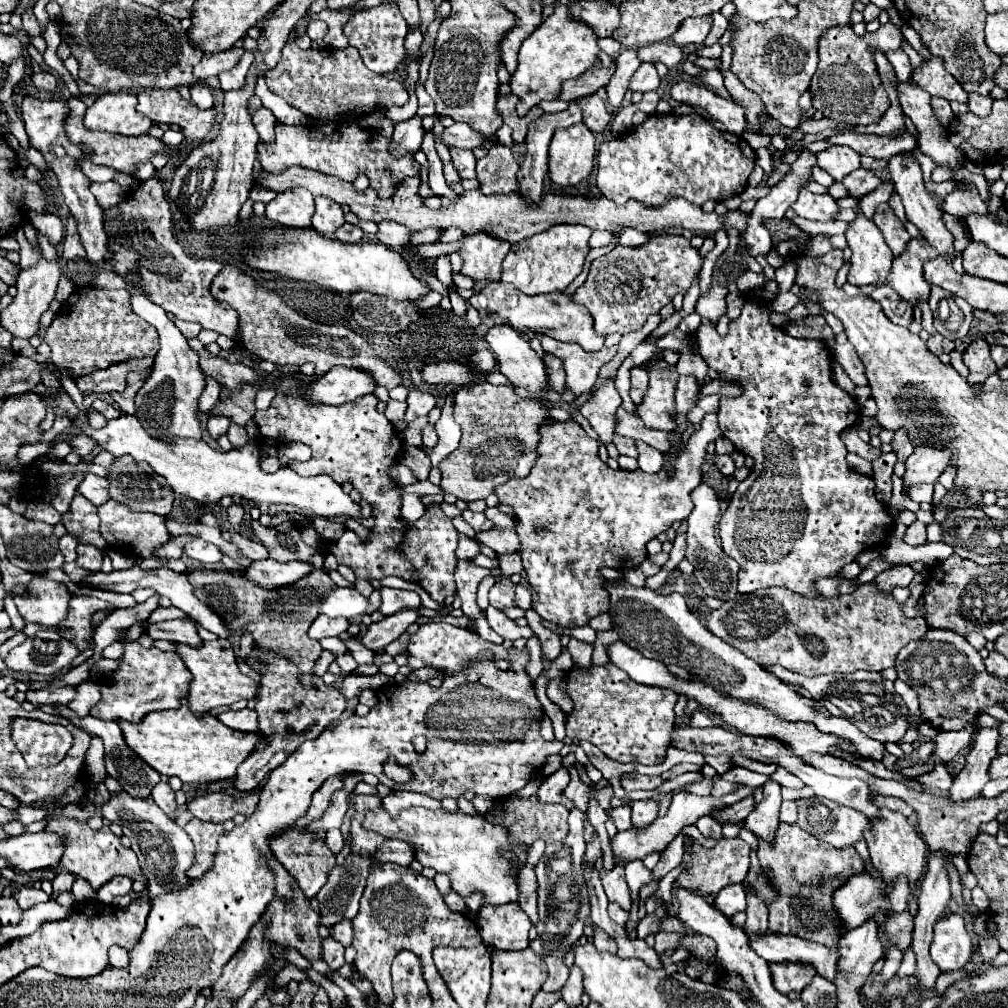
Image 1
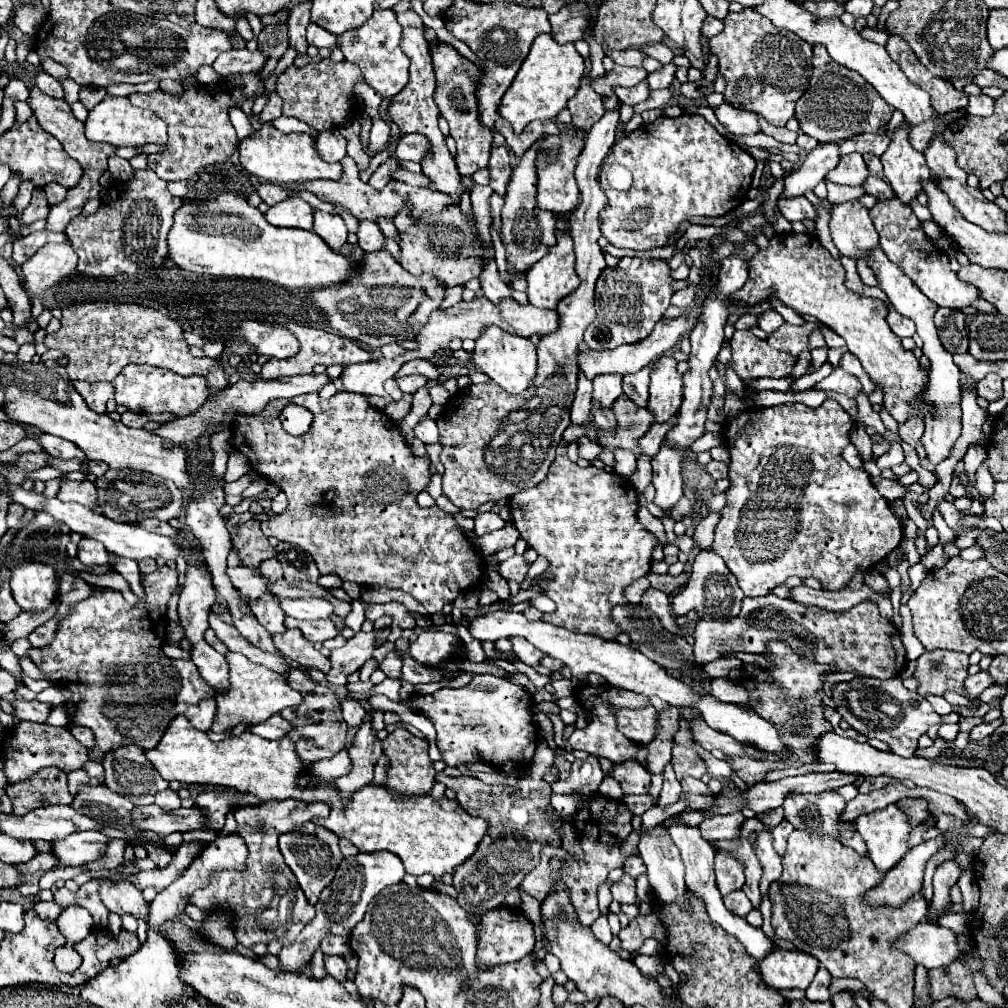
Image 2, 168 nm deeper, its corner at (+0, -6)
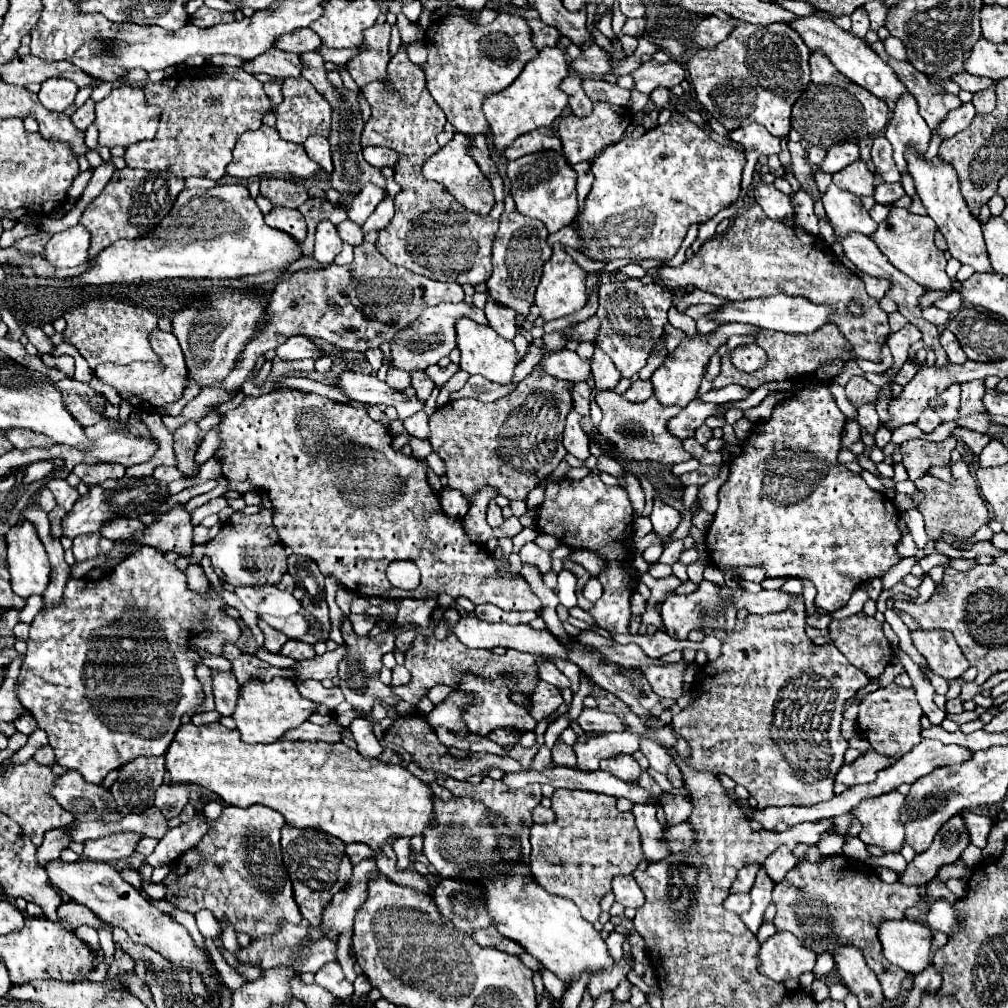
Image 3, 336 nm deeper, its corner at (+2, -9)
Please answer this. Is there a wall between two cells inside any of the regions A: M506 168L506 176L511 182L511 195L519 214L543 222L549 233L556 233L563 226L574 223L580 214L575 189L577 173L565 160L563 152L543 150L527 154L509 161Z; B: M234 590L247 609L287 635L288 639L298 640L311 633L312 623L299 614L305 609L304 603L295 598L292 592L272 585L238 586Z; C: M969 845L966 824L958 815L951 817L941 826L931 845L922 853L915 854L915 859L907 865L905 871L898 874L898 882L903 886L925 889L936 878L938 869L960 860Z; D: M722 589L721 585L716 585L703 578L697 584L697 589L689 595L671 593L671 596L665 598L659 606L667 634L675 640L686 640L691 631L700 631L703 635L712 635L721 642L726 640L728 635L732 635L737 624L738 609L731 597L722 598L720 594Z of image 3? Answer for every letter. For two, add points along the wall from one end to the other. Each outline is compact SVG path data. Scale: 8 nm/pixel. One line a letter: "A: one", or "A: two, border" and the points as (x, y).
A: one
B: two, border (298, 614), (295, 613), (283, 617), (273, 615), (259, 616)
C: one
D: one

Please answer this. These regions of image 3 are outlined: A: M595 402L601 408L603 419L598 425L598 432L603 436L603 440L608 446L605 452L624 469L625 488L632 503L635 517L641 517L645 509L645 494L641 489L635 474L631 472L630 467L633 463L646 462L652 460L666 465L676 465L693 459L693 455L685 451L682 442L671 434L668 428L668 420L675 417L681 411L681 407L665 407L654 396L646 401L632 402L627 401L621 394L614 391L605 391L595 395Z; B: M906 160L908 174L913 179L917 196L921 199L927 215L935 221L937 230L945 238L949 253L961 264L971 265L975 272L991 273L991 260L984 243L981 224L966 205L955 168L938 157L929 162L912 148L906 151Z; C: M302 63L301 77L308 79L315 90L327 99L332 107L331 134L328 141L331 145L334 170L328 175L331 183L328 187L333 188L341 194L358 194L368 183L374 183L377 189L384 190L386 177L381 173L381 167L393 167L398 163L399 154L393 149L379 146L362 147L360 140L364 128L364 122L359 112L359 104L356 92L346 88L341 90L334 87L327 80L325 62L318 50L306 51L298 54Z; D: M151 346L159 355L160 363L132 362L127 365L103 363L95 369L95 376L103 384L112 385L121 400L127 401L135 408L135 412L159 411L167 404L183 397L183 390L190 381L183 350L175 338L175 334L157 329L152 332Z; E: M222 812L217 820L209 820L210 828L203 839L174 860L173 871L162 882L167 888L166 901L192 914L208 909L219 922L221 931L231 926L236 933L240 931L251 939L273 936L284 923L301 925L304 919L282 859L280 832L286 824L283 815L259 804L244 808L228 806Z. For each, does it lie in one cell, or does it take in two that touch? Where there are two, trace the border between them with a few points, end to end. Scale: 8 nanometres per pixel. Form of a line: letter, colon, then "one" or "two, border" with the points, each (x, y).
A: one
B: one
C: two, border (363, 147), (361, 149), (363, 157), (380, 169)
D: one
E: one

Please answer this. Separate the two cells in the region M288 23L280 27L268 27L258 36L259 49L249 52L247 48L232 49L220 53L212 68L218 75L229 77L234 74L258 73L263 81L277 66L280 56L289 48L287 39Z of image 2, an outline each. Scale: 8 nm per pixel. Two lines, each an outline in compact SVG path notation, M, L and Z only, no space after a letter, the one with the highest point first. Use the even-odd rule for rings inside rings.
M288 23L280 27L268 27L262 31L258 36L259 49L264 50L270 59L268 59L267 66L258 75L262 77L263 81L271 74L271 71L277 66L277 62L280 60L280 56L285 54L287 48L289 48L289 42L287 39Z
M234 48L220 53L213 61L212 68L214 72L224 77L242 73L258 73L267 66L270 58L270 55L262 49L249 52L247 48Z

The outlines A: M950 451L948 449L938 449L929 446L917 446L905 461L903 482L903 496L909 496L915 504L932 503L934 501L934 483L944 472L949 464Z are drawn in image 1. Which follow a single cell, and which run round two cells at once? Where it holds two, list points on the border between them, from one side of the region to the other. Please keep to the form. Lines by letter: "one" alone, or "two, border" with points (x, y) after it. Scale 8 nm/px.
A: two, border (933, 484), (915, 484), (907, 491), (908, 495)

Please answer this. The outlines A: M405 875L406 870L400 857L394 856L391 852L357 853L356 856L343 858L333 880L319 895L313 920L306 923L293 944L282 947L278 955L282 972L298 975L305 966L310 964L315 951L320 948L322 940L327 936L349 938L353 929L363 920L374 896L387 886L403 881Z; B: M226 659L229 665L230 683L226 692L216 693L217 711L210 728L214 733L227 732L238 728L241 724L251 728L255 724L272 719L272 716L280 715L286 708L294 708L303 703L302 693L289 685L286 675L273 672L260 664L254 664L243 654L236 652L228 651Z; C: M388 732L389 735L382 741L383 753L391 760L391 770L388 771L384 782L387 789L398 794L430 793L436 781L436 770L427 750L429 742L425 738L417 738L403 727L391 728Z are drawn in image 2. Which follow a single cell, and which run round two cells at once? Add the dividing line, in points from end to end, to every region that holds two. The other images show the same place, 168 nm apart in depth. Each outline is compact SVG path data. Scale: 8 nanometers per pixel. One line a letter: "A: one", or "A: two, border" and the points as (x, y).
A: one
B: one
C: one

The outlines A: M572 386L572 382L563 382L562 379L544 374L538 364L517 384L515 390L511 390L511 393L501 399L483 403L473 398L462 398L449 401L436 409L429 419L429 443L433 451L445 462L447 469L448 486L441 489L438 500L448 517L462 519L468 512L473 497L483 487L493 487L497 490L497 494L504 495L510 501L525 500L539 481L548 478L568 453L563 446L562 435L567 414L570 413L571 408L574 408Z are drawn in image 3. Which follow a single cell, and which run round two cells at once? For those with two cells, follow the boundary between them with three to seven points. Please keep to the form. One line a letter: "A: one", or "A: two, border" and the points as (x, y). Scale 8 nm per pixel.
A: two, border (447, 486), (457, 490), (469, 504)

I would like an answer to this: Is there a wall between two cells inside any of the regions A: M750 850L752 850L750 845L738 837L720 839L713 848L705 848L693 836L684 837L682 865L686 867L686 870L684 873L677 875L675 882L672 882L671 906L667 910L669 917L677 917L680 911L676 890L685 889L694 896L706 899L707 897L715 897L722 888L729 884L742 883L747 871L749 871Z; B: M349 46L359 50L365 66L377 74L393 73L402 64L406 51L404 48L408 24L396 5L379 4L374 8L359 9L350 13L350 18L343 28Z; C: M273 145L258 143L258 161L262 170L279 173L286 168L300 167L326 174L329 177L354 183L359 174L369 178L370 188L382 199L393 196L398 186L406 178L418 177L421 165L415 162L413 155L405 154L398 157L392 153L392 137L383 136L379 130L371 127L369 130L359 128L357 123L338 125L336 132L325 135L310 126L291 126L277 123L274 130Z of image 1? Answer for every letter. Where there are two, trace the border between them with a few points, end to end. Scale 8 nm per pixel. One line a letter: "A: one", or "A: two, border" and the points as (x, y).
A: one
B: one
C: one

